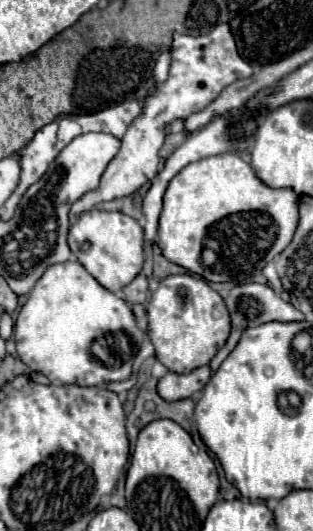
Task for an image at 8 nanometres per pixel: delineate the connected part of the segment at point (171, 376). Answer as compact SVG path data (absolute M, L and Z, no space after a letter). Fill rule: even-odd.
M198 367L190 373L178 375L178 373L166 373L160 381L158 381L158 393L162 395L162 399L166 401L178 401L178 399L186 399L192 397L192 393L202 391L202 387L210 381L210 367Z

